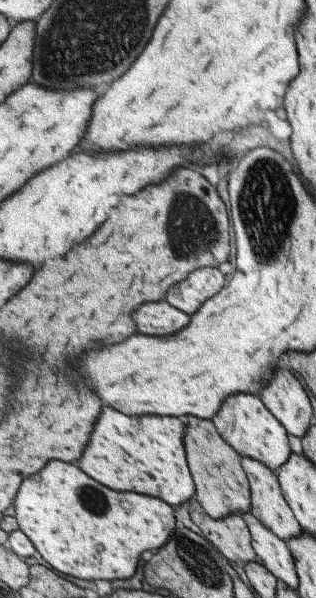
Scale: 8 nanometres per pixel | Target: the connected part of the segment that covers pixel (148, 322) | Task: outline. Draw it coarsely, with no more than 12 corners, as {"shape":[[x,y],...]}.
{"shape":[[168,302],[136,310],[142,334],[166,336],[190,324],[191,316]]}

